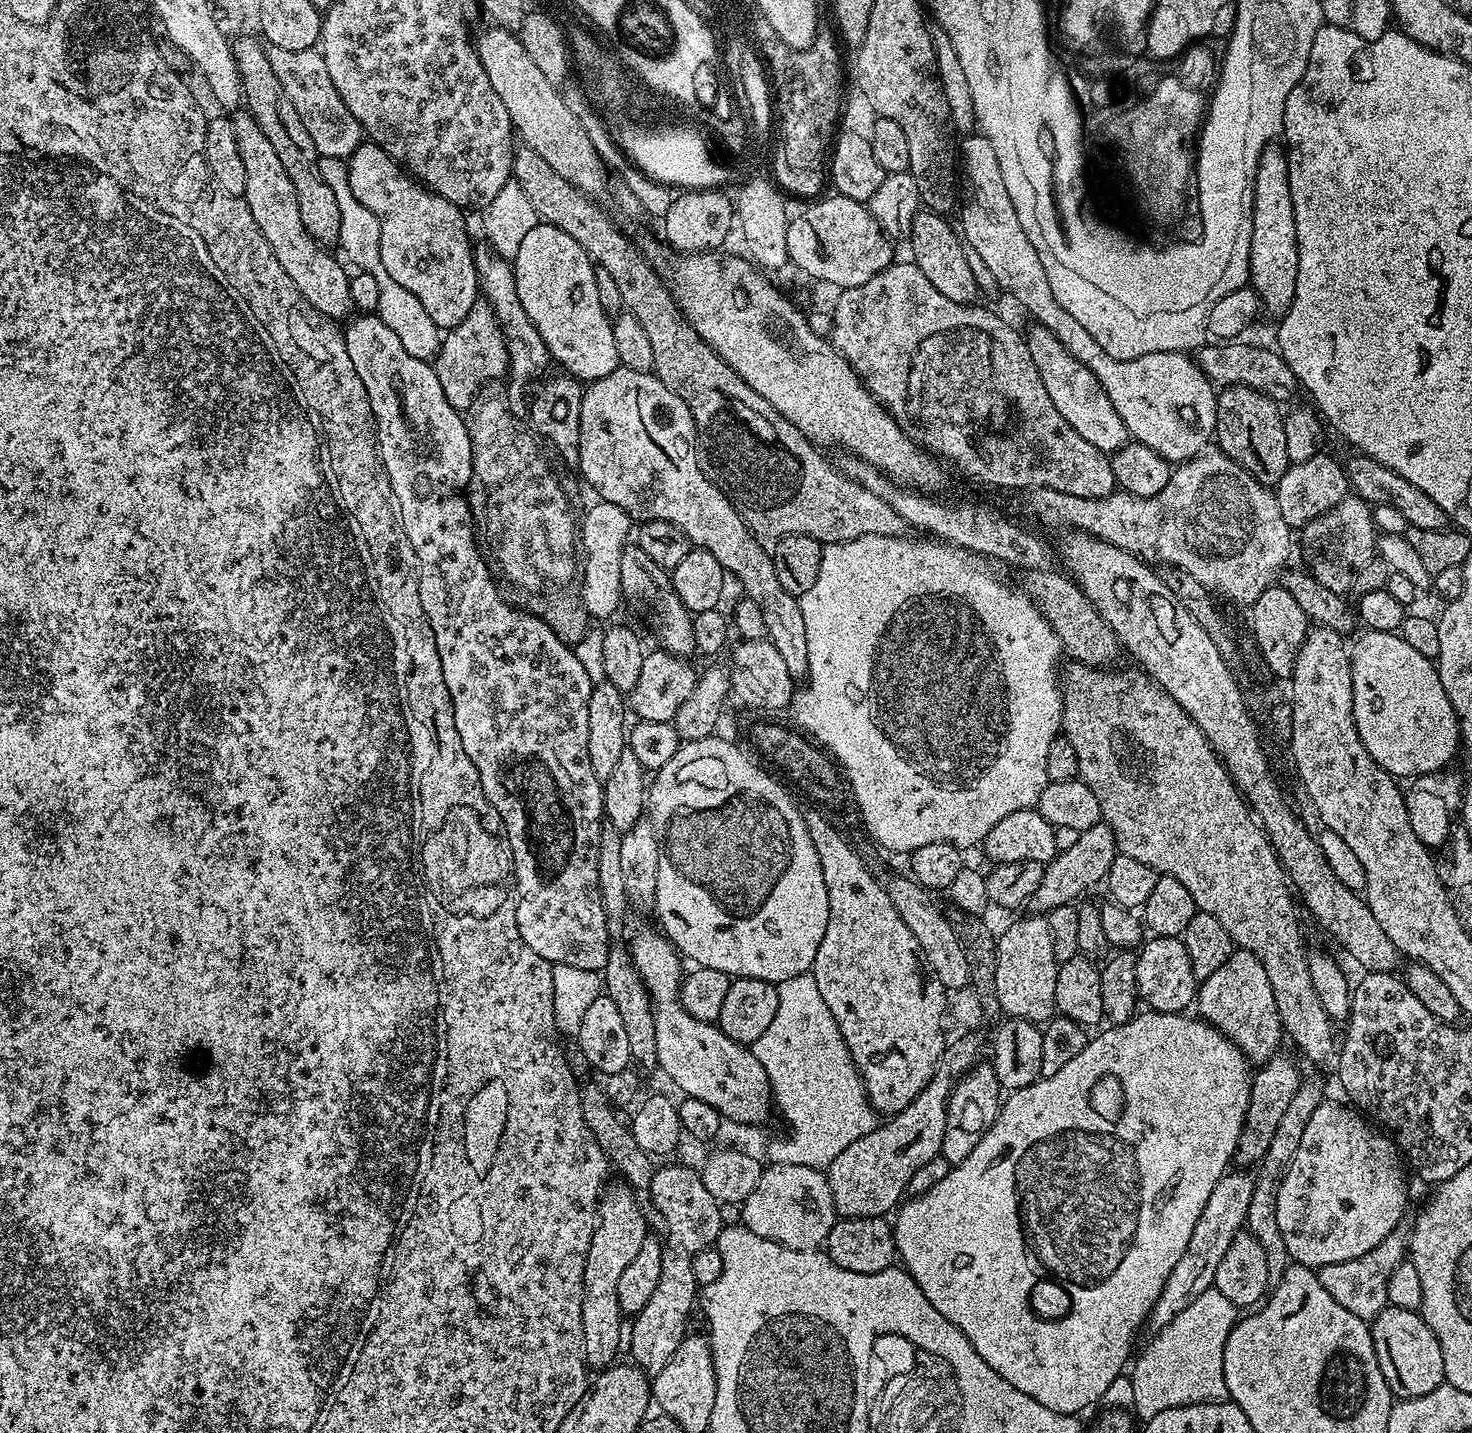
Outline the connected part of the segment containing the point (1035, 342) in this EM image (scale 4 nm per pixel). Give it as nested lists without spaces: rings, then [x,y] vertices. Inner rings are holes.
[[[1033,323],[1031,327],[1032,329],[1026,332],[1030,358],[1034,358],[1034,366],[1038,366],[1038,374],[1042,377],[1042,386],[1046,386],[1046,394],[1050,394],[1050,400],[1057,407],[1058,414],[1062,414],[1062,418],[1066,418],[1066,422],[1070,422],[1070,426],[1074,426],[1074,430],[1078,430],[1078,434],[1082,434],[1082,438],[1090,442],[1090,446],[1098,446],[1098,450],[1111,454],[1129,443],[1128,427],[1122,422],[1122,418],[1118,418],[1118,410],[1114,410],[1114,402],[1106,398],[1106,390],[1102,390],[1102,382],[1098,382],[1098,378],[1094,378],[1089,368],[1078,362],[1078,358],[1074,358],[1074,354],[1070,354],[1070,350],[1066,350],[1066,346],[1062,346],[1062,342],[1058,342],[1058,338],[1050,330],[1046,330],[1046,326]]]

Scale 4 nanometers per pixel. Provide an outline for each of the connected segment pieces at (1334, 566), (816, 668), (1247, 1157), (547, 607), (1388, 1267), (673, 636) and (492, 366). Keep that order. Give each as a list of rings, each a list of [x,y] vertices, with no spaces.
[[[1349,494],[1333,510],[1328,510],[1302,528],[1300,536],[1307,571],[1328,590],[1345,595],[1351,591],[1359,570],[1376,554],[1378,532],[1374,524],[1373,507],[1358,495]]]
[[[863,536],[847,540],[841,544],[826,544],[822,550],[822,570],[818,570],[818,578],[806,594],[799,596],[800,605],[802,606],[802,619],[806,622],[806,643],[810,649],[810,662],[808,663],[808,674],[806,685],[808,688],[793,691],[790,712],[796,715],[794,721],[795,727],[799,731],[807,734],[815,743],[819,744],[821,749],[827,750],[832,759],[842,769],[846,777],[847,787],[850,789],[850,796],[856,799],[856,808],[860,811],[860,816],[865,820],[865,828],[869,834],[877,840],[884,848],[889,848],[892,852],[904,852],[911,854],[918,850],[918,846],[930,846],[930,842],[946,842],[953,844],[955,848],[968,850],[971,844],[979,845],[1006,818],[1006,814],[1014,814],[1014,810],[1022,810],[1039,805],[1040,795],[1044,787],[1050,782],[1046,774],[1046,754],[1050,754],[1050,742],[1054,742],[1056,736],[1061,735],[1062,729],[1062,706],[1064,705],[1064,694],[1062,691],[1062,676],[1058,669],[1061,667],[1060,656],[1062,649],[1060,639],[1054,634],[1050,622],[1036,609],[1036,605],[1023,591],[1011,588],[1004,580],[999,580],[994,573],[988,569],[989,561],[980,556],[977,552],[968,552],[964,548],[955,548],[953,544],[937,542],[932,538],[920,538],[924,540],[908,540],[904,536]]]
[[[1283,1054],[1272,1056],[1265,1064],[1259,1065],[1255,1069],[1250,1090],[1250,1102],[1234,1157],[1235,1163],[1240,1163],[1237,1165],[1259,1165],[1266,1150],[1270,1150],[1270,1138],[1274,1138],[1274,1130],[1278,1130],[1278,1122],[1282,1122],[1282,1114],[1286,1114],[1286,1106],[1290,1106],[1290,1098],[1294,1098],[1301,1079],[1302,1073],[1296,1069],[1295,1062]]]
[[[580,538],[572,541],[572,571],[568,573],[565,580],[549,580],[540,587],[525,588],[522,584],[517,584],[515,580],[510,580],[508,576],[500,578],[501,596],[511,604],[512,607],[520,611],[529,612],[546,622],[560,641],[569,646],[574,646],[579,642],[588,629],[588,615],[581,602],[581,586],[585,576],[585,552]]]
[[[1407,1227],[1394,1229],[1374,1250],[1362,1254],[1358,1258],[1350,1258],[1346,1262],[1330,1262],[1323,1264],[1316,1272],[1318,1282],[1326,1286],[1330,1298],[1338,1302],[1338,1306],[1350,1310],[1350,1314],[1358,1314],[1358,1318],[1371,1321],[1383,1308],[1389,1307],[1388,1283],[1390,1274],[1410,1252],[1410,1232]]]
[[[635,546],[625,547],[622,554],[622,578],[620,582],[620,590],[625,601],[628,600],[632,604],[640,605],[644,616],[648,619],[648,628],[654,635],[660,639],[659,647],[666,652],[673,652],[675,656],[685,658],[691,657],[696,652],[694,646],[694,626],[692,625],[693,613],[686,610],[686,606],[682,606],[682,602],[678,598],[678,594],[672,589],[672,577],[665,569],[658,566],[658,562],[646,558],[646,550]]]
[[[482,298],[477,299],[476,305],[443,337],[440,353],[436,355],[434,367],[438,374],[438,382],[442,382],[442,390],[446,394],[446,402],[450,406],[467,410],[481,388],[491,385],[507,373],[508,347],[504,341],[502,330],[498,326],[498,318],[492,305]]]

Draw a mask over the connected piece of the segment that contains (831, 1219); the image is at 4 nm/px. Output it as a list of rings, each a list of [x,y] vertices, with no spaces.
[[[769,1163],[761,1171],[758,1186],[754,1186],[743,1200],[743,1208],[743,1227],[749,1228],[758,1238],[799,1252],[819,1249],[838,1219],[827,1175],[818,1168],[793,1164]]]

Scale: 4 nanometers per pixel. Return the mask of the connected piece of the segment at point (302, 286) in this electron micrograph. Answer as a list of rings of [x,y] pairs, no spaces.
[[[236,110],[230,119],[234,126],[234,138],[238,138],[238,154],[242,154],[242,163],[246,166],[246,190],[243,199],[250,206],[250,214],[254,214],[254,222],[258,222],[258,230],[270,242],[270,250],[274,250],[274,258],[290,274],[290,282],[298,286],[298,294],[314,306],[314,310],[328,316],[331,320],[344,322],[353,315],[350,294],[350,276],[344,273],[345,265],[331,256],[329,249],[322,246],[306,226],[302,226],[302,213],[298,210],[298,194],[294,194],[294,182],[290,182],[290,174],[282,166],[278,153],[262,134],[258,122],[246,110]]]

